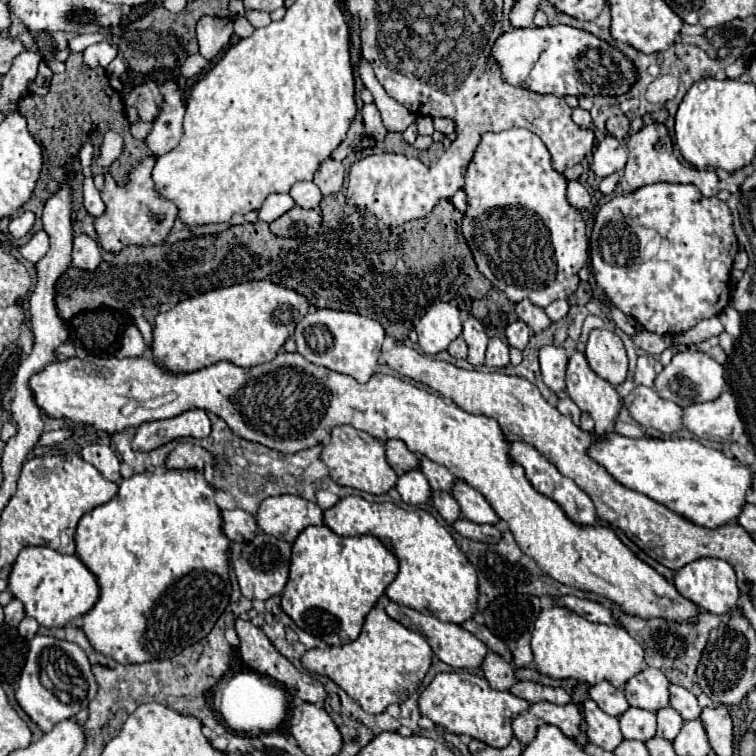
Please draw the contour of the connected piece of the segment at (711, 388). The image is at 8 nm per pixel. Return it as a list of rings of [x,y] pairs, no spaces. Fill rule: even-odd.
[[[683,351],[675,353],[671,363],[663,367],[663,371],[655,379],[655,389],[663,399],[675,401],[679,407],[687,407],[689,403],[703,403],[709,399],[717,399],[725,387],[725,371],[713,357],[703,351]]]

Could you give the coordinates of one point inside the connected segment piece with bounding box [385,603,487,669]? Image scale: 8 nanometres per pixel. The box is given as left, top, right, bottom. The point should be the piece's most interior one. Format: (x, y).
(451, 643)

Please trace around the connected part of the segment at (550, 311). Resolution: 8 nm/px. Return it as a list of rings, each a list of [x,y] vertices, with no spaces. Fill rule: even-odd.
[[[559,299],[559,301],[553,301],[547,309],[545,309],[545,313],[549,315],[549,319],[551,321],[557,321],[557,319],[563,319],[565,315],[567,315],[567,311],[569,311],[569,303],[565,301],[565,299]]]

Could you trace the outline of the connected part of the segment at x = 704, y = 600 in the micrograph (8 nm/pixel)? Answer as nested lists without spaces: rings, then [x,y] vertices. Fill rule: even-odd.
[[[703,557],[697,559],[685,567],[681,567],[679,571],[675,571],[673,577],[673,585],[675,589],[689,601],[693,601],[695,605],[699,605],[701,609],[715,613],[715,615],[729,615],[735,611],[737,607],[737,599],[739,599],[739,589],[737,589],[737,581],[735,581],[735,571],[733,567],[723,561],[723,559],[715,559],[715,557]]]

